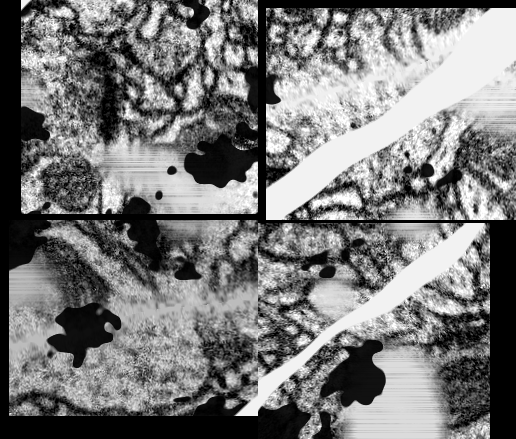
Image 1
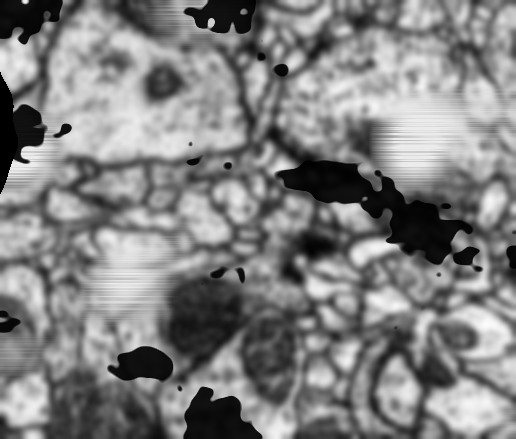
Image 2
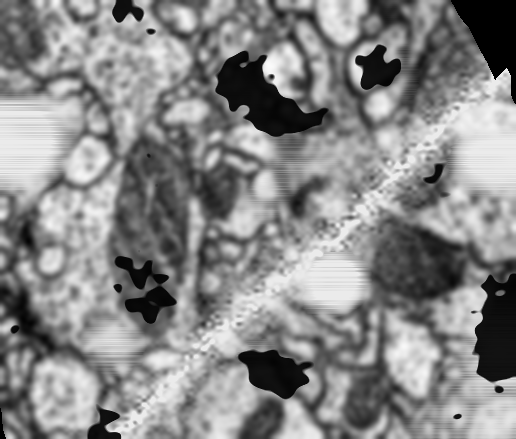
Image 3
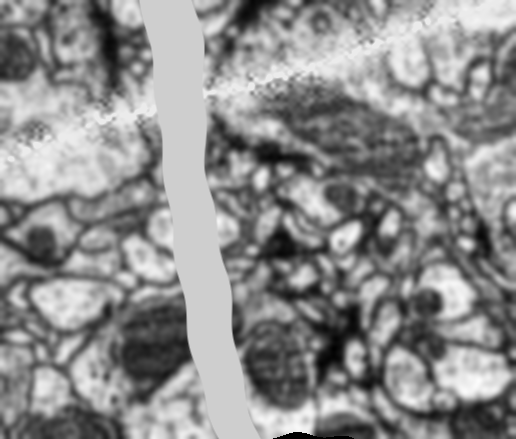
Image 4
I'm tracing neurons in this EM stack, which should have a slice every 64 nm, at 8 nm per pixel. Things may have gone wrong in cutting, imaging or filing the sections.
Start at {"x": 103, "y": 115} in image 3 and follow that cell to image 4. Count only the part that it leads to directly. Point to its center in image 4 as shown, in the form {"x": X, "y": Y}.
{"x": 440, "y": 95}

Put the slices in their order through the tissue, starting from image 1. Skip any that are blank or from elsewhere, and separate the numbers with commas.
1, 2, 4, 3

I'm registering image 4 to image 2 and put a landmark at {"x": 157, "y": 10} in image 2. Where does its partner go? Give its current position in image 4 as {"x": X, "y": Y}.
{"x": 16, "y": 58}

